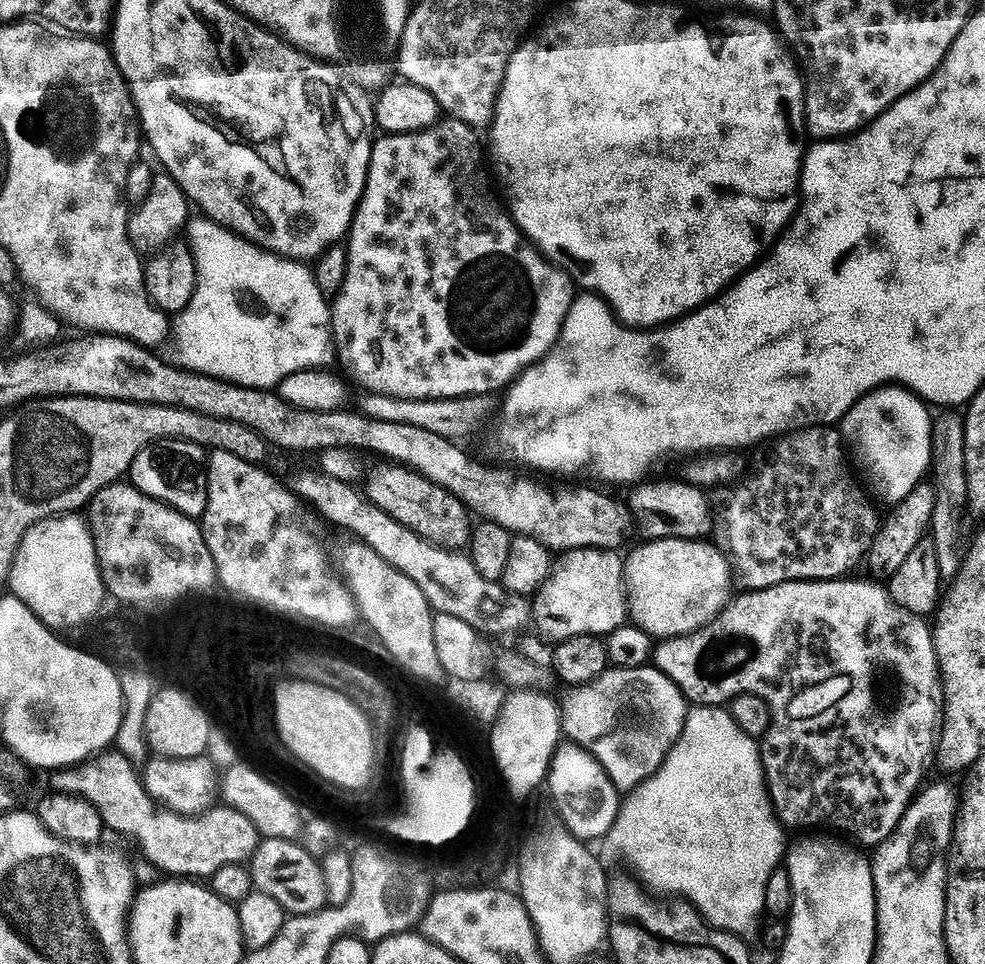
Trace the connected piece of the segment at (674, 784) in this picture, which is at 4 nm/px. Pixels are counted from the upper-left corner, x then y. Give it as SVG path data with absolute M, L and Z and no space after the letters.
M693 707L689 711L688 720L684 723L684 732L667 758L664 759L663 766L648 780L645 780L640 787L627 793L626 799L620 805L617 821L614 822L613 828L606 837L609 854L625 860L634 871L640 872L639 879L649 889L684 888L684 892L688 892L688 896L692 896L692 900L696 900L696 904L700 904L700 908L704 908L704 912L708 912L708 916L712 916L712 920L720 920L720 928L737 934L755 930L756 923L760 920L760 911L764 908L764 899L768 896L768 883L771 882L776 867L779 864L781 867L786 856L786 843L784 844L786 829L777 820L772 801L768 797L768 785L764 780L766 764L760 761L760 748L756 744L759 743L741 730L731 711L725 710L723 707Z

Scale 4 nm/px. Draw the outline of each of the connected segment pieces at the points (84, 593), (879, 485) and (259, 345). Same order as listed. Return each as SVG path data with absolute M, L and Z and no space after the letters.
M65 514L48 518L42 528L32 526L11 569L11 595L26 603L42 623L56 632L60 632L60 618L68 622L82 620L82 600L86 600L86 616L108 600L95 536L81 518L78 514Z
M885 386L869 392L841 420L841 439L853 463L863 472L867 491L877 501L890 506L901 504L929 473L933 465L934 420L928 411L929 407L915 393L899 386Z
M207 218L189 219L186 225L187 243L192 250L192 257L196 263L196 289L192 295L192 301L184 307L184 324L180 324L180 344L184 344L184 360L192 364L190 372L197 372L202 376L212 376L215 380L224 380L229 384L235 384L237 380L244 380L243 388L258 388L261 390L272 390L279 385L281 380L287 376L293 376L299 372L311 373L311 368L324 368L332 359L338 355L338 349L334 343L332 334L332 304L324 297L316 276L311 272L307 263L298 260L285 260L283 256L276 256L272 252L266 252L245 240L244 237L236 235L235 232L224 228L221 224Z

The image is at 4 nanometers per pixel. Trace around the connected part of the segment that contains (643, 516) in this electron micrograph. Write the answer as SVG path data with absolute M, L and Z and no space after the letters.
M683 479L660 480L657 484L644 482L635 489L630 499L631 507L638 517L639 529L645 532L649 541L662 539L701 540L711 537L712 504L708 501L709 493L692 484L685 484Z

